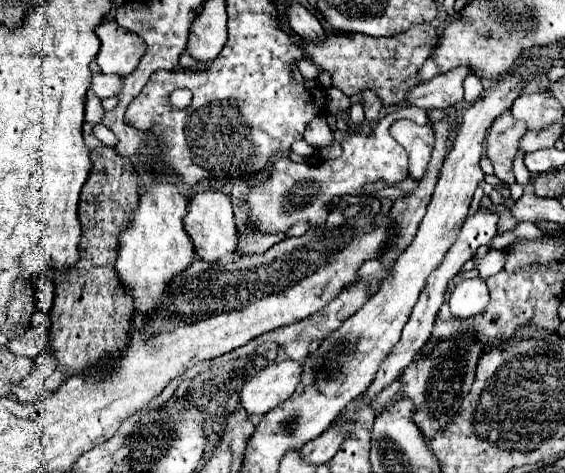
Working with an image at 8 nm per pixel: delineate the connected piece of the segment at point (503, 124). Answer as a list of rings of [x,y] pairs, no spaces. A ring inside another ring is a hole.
[[[504,112],[494,120],[486,136],[486,154],[494,164],[494,174],[506,184],[516,182],[512,160],[518,152],[518,142],[522,134],[526,134],[526,124],[514,120],[510,112]]]

